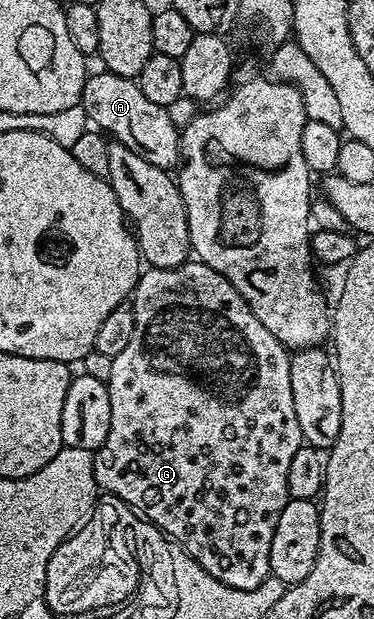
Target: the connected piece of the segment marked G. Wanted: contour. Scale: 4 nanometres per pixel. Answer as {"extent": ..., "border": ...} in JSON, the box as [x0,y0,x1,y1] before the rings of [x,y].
{"extent":[94,259,305,589],"border":[[[189,259],[183,265],[178,266],[177,269],[145,268],[136,281],[136,288],[130,298],[130,304],[134,311],[134,335],[130,335],[130,344],[122,350],[122,355],[112,359],[110,379],[106,383],[110,395],[110,431],[106,435],[106,443],[102,443],[102,447],[95,450],[94,453],[96,484],[103,492],[105,489],[106,492],[121,497],[125,501],[123,503],[125,506],[135,509],[144,520],[159,527],[167,537],[172,538],[176,544],[182,546],[207,573],[214,575],[214,579],[218,579],[235,589],[258,587],[270,575],[268,571],[270,567],[270,539],[274,539],[274,527],[278,527],[278,515],[282,515],[282,507],[286,507],[286,503],[290,500],[288,484],[286,483],[286,475],[290,475],[290,462],[294,460],[294,451],[298,451],[301,445],[305,444],[302,431],[298,427],[298,415],[294,415],[294,395],[290,391],[290,363],[292,359],[289,350],[284,348],[281,341],[274,339],[274,335],[270,335],[270,331],[266,331],[266,327],[262,327],[262,323],[258,323],[258,315],[254,315],[254,311],[250,311],[246,299],[242,299],[242,295],[238,295],[238,291],[233,285],[218,271],[214,271],[209,265],[203,265],[199,259]]]}

